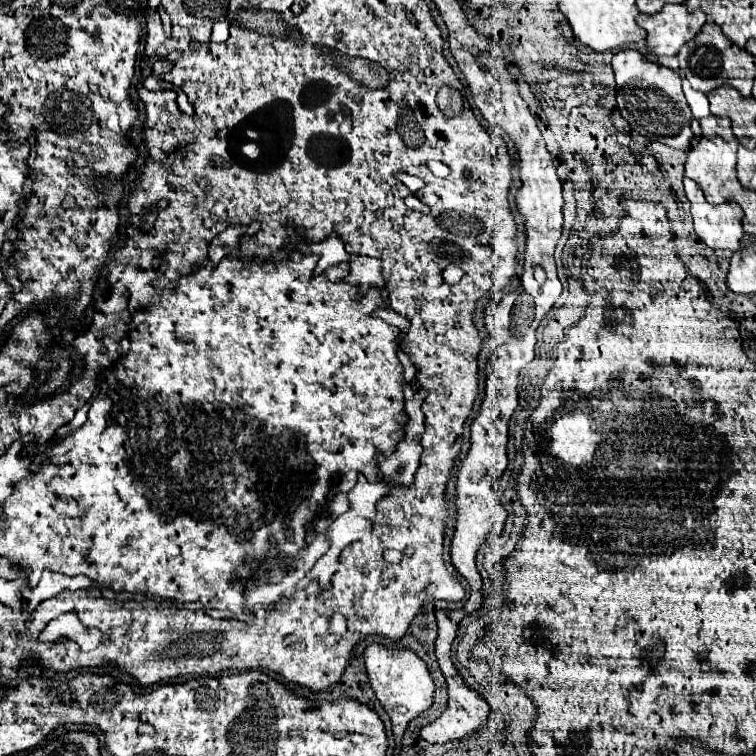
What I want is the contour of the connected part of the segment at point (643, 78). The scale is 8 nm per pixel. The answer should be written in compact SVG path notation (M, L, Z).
M623 49L615 53L611 65L617 81L617 105L623 119L631 125L631 129L643 133L643 137L651 141L665 143L673 149L687 149L693 139L691 125L689 125L691 111L683 97L681 79L677 71L653 63L645 55L633 49Z

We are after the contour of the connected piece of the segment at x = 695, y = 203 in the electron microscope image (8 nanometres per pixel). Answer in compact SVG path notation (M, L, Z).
M685 179L685 193L691 201L693 227L699 239L713 249L739 249L739 241L745 231L741 225L741 209L735 201L725 201L721 205L711 205L695 181Z

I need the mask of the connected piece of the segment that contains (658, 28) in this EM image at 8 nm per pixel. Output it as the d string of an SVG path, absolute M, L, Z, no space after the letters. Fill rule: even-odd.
M665 5L655 15L639 13L635 21L647 31L647 47L655 55L675 55L689 37L695 37L707 15L703 11L687 11L685 5Z

